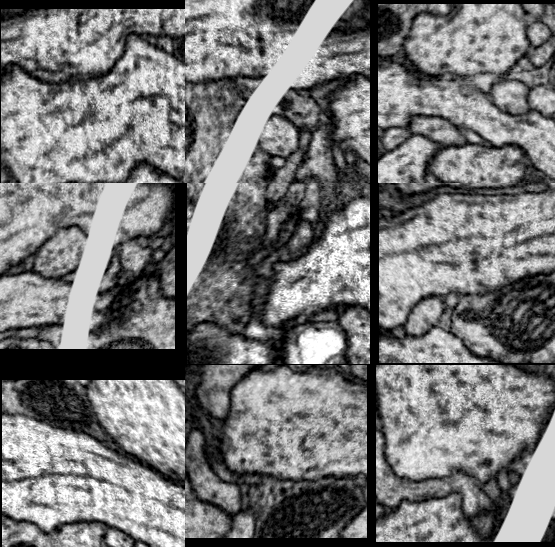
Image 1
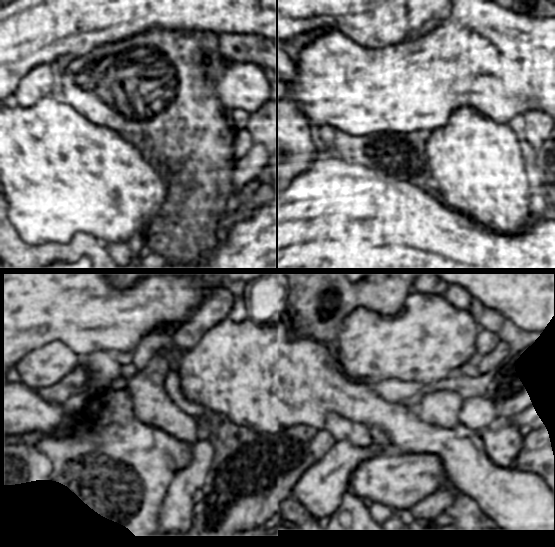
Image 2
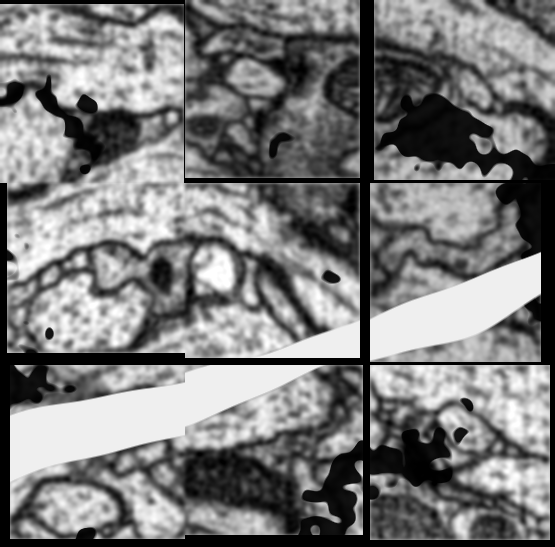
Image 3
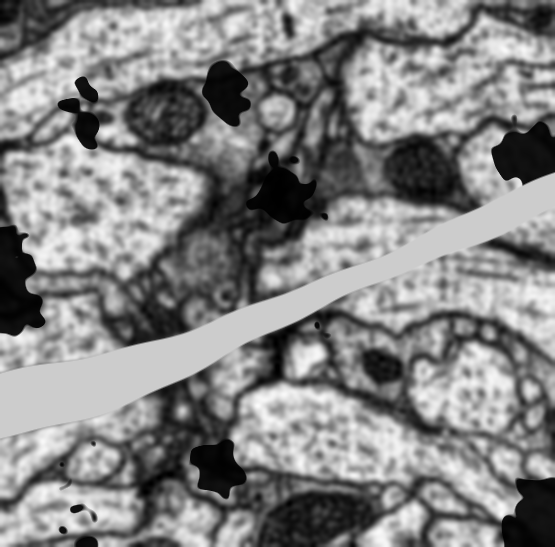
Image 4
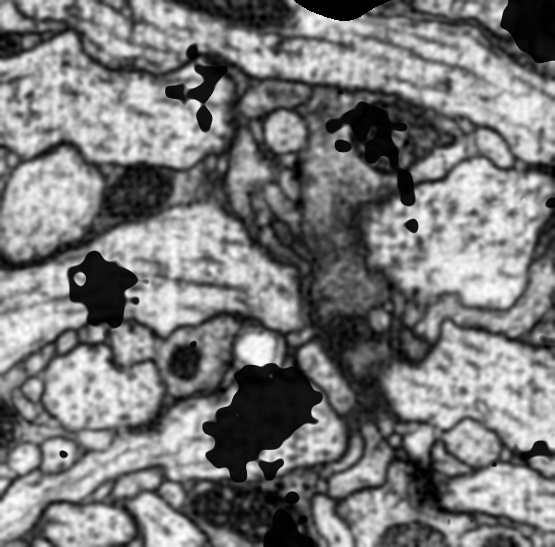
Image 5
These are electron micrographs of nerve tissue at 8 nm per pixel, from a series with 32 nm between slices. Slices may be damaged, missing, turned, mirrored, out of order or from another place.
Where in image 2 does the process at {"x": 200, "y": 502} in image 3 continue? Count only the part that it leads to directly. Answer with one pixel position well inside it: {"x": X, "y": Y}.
{"x": 249, "y": 481}

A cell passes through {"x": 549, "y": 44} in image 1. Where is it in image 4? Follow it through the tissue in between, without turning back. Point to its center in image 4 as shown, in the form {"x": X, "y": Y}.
{"x": 536, "y": 415}

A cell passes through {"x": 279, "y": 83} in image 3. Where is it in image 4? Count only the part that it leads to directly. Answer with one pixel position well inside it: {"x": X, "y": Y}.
{"x": 277, "y": 112}

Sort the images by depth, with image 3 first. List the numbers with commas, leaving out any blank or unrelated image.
3, 2, 5, 1, 4

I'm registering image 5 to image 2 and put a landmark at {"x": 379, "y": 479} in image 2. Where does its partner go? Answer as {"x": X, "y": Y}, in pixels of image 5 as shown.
{"x": 100, "y": 527}

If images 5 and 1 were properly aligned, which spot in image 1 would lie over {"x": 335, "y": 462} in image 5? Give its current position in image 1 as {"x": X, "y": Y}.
{"x": 233, "y": 474}

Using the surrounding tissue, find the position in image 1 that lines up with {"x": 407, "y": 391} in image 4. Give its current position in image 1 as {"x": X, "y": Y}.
{"x": 408, "y": 45}

